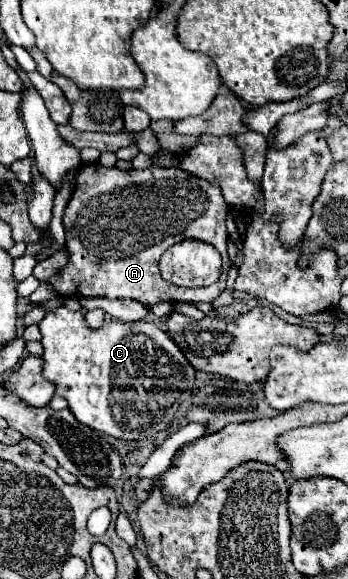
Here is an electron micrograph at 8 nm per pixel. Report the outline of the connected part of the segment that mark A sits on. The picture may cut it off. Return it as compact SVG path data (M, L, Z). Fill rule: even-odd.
M99 162L81 164L75 174L75 190L63 214L63 226L67 236L65 250L67 254L71 254L71 258L67 260L67 266L47 282L51 282L51 286L55 286L59 294L63 294L63 298L67 296L131 298L145 304L147 308L151 308L157 302L213 302L225 290L227 272L231 268L231 262L227 256L227 238L229 238L225 228L227 214L229 214L229 206L225 204L217 184L209 184L179 168L151 166L147 170L119 170L117 166L105 168ZM189 238L203 240L215 246L223 258L223 274L219 282L215 282L209 288L179 288L171 282L165 282L159 274L161 254L169 246Z

